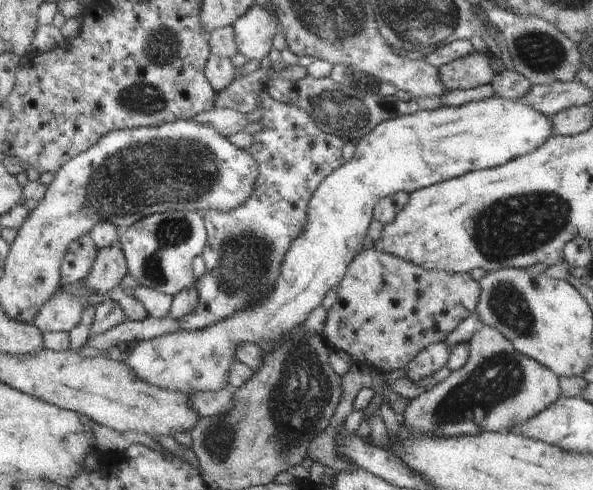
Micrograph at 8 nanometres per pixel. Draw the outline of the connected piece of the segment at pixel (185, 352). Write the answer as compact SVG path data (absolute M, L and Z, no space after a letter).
M496 95L492 96L490 99L472 101L468 104L460 105L459 107L442 107L441 109L431 111L418 111L413 115L401 116L379 124L375 128L374 132L367 134L365 137L362 137L358 142L356 142L356 151L354 157L348 162L344 163L344 166L341 166L338 170L335 170L330 176L327 176L319 186L319 190L315 192L308 209L308 224L305 230L301 232L301 235L296 237L295 242L291 244L291 250L287 252L287 256L283 262L281 276L278 278L277 285L270 294L267 294L260 302L254 303L251 307L243 308L242 311L240 311L237 315L234 315L231 319L223 320L223 322L220 322L217 325L212 325L204 330L182 330L175 333L166 333L147 341L140 341L125 351L125 362L128 363L131 371L134 371L139 379L142 379L144 382L154 385L155 387L182 391L188 395L195 393L196 391L210 391L211 393L219 393L226 388L230 388L228 378L230 378L230 366L232 366L232 362L234 362L234 360L237 360L237 345L240 343L256 343L260 342L260 340L264 340L268 344L272 344L274 342L280 343L286 340L291 335L292 331L296 331L296 329L303 326L303 324L308 320L310 313L314 312L314 310L316 310L322 304L324 296L326 296L326 294L328 294L332 288L338 288L339 284L347 275L347 270L350 268L355 256L362 252L362 248L364 248L364 238L368 236L368 230L370 230L370 224L372 224L372 222L370 222L370 218L374 215L376 205L383 198L392 196L393 194L399 192L407 192L408 194L412 194L420 189L458 178L459 176L468 174L469 172L496 168L506 164L507 162L510 162L511 160L514 160L515 158L518 158L519 156L533 153L538 147L542 147L552 135L556 135L554 121L552 121L551 118L552 117L547 117L544 113L541 113L538 109L535 109L531 105L524 104L520 100L515 101L514 99L505 99Z

